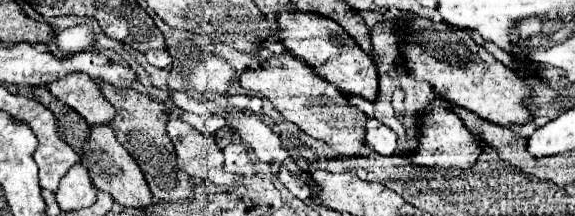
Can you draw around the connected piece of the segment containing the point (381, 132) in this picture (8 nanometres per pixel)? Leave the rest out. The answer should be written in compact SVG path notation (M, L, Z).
M371 118L371 120L367 120L365 130L367 130L367 134L365 134L367 146L371 146L371 148L373 148L377 154L381 154L381 156L391 156L391 154L395 154L397 134L395 134L391 128L387 128L385 124L381 124L381 122L377 122L375 118Z

